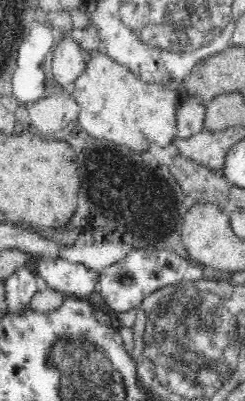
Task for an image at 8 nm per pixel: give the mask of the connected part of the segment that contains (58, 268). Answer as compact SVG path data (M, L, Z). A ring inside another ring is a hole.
M47 258L36 261L38 277L46 285L58 289L64 295L88 298L98 289L99 273L82 263L68 259Z

